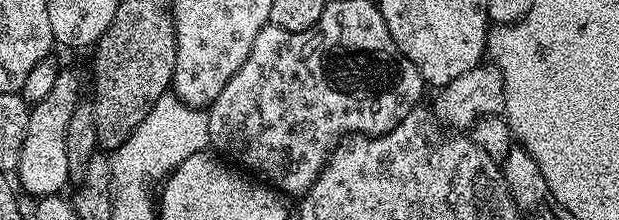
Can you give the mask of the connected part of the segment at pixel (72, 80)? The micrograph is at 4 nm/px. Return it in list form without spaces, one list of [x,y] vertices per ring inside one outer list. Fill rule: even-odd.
[[[59,71],[56,83],[51,92],[40,103],[33,105],[28,118],[28,130],[24,138],[24,146],[20,150],[20,158],[16,169],[17,183],[22,183],[21,191],[41,198],[52,196],[63,191],[69,181],[68,155],[64,150],[64,137],[67,135],[69,119],[77,110],[80,97],[78,91],[82,84],[74,72]]]

